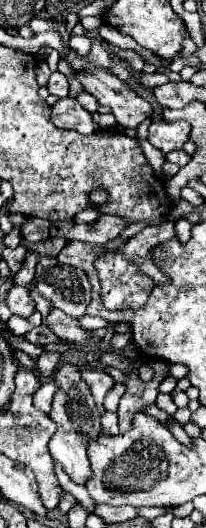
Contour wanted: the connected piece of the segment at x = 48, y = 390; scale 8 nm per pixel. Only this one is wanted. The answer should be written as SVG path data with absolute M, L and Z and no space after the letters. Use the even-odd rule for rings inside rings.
M48 379L48 381L44 381L44 383L40 385L40 389L33 395L33 404L36 405L38 411L50 413L52 397L54 397L56 389L58 389L58 383L54 383L52 379Z

